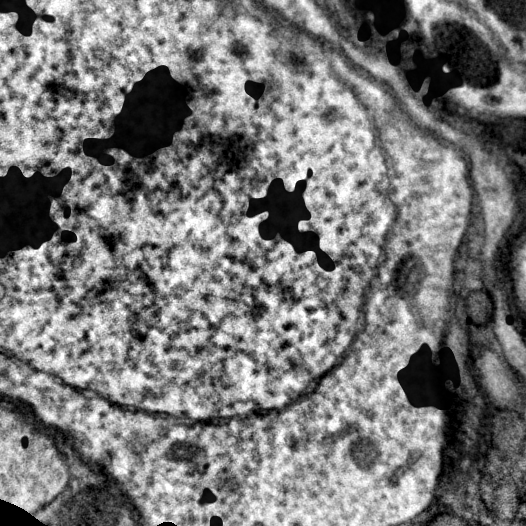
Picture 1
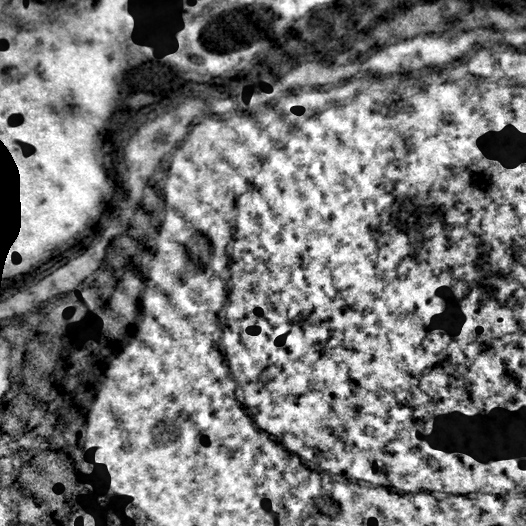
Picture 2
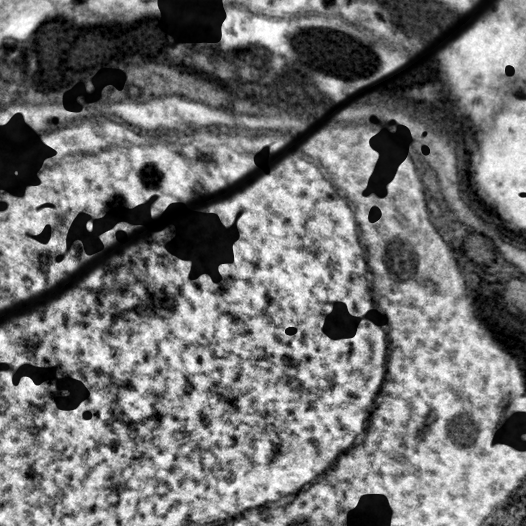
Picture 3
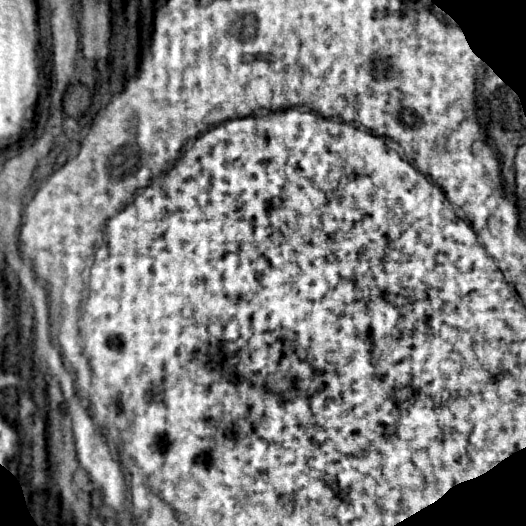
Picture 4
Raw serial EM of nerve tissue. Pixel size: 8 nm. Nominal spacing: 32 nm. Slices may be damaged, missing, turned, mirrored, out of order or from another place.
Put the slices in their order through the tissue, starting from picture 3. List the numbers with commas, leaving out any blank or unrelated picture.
3, 4, 1, 2

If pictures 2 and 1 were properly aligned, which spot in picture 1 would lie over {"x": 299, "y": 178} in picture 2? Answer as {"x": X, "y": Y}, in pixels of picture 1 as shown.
{"x": 349, "y": 165}

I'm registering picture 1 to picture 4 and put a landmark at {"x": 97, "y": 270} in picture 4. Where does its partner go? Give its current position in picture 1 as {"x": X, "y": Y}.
{"x": 379, "y": 169}

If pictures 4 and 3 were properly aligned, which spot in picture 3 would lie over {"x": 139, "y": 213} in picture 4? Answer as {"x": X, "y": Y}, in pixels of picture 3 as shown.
{"x": 345, "y": 242}

